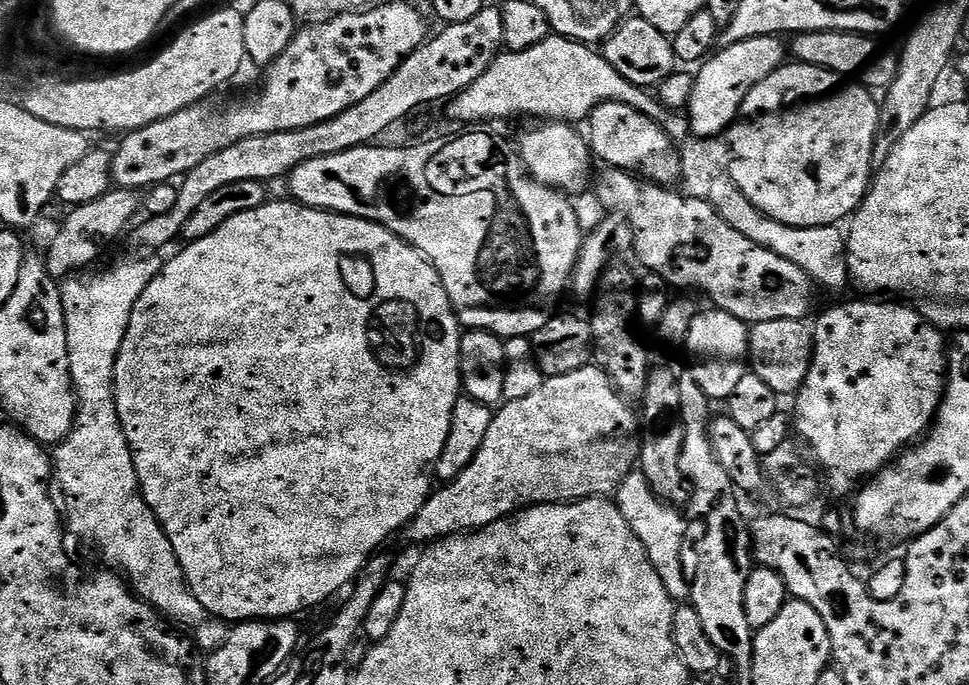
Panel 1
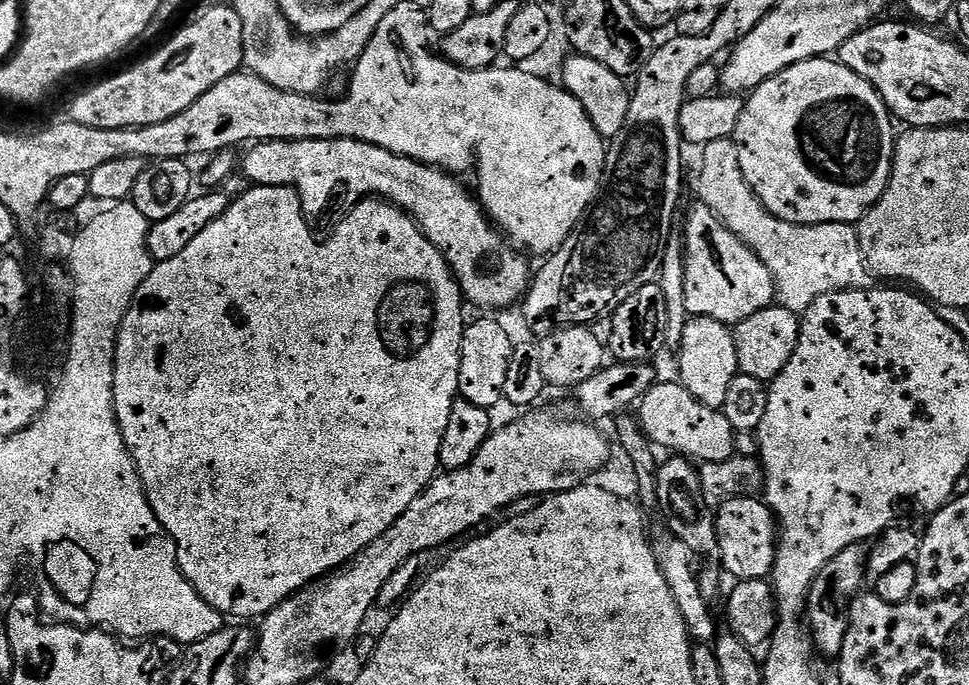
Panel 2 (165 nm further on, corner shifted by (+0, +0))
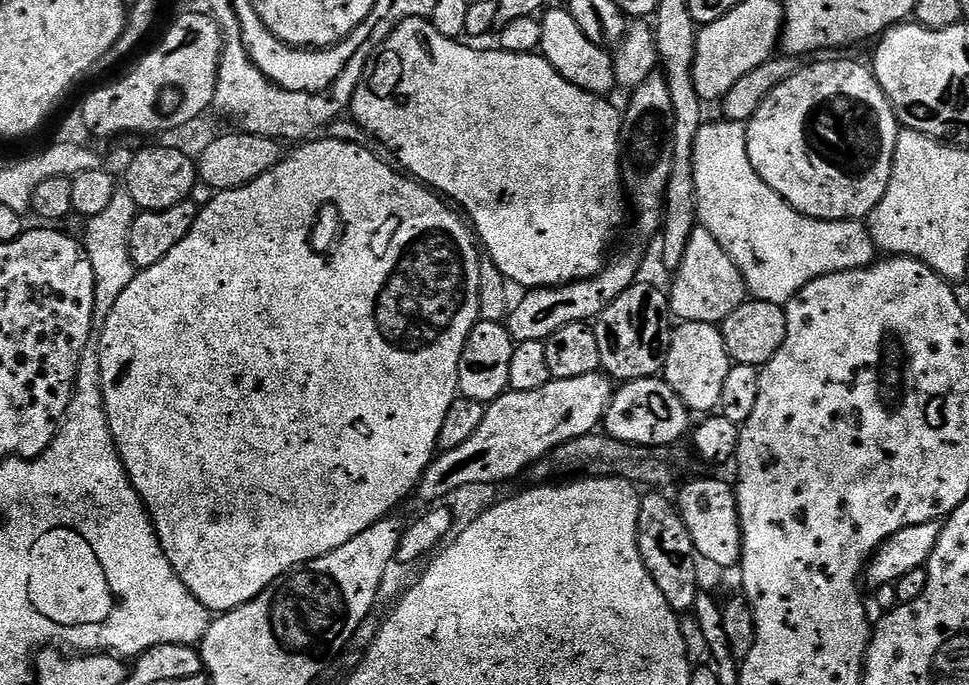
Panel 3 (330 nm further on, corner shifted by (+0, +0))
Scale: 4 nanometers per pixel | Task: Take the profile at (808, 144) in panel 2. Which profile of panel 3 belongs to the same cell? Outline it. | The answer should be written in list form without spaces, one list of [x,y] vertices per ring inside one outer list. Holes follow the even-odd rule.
[[[824,60],[821,64],[812,64],[809,68],[801,67],[782,86],[778,86],[758,106],[758,110],[747,121],[748,129],[748,153],[754,170],[770,186],[770,190],[777,192],[794,210],[798,210],[804,216],[815,220],[864,220],[878,206],[882,194],[886,194],[886,186],[892,177],[892,163],[894,162],[894,150],[896,149],[896,135],[902,131],[896,118],[896,110],[886,98],[882,86],[872,75],[871,67],[855,64],[852,60]]]

